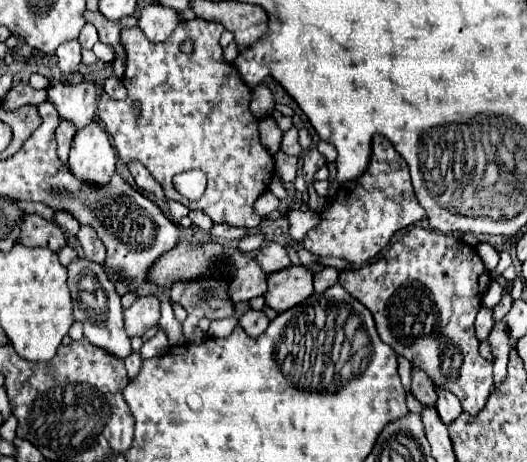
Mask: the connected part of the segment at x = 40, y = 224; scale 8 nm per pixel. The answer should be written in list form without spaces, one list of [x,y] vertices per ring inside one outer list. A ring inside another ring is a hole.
[[[23,213],[21,219],[21,233],[19,233],[19,243],[25,247],[47,247],[51,251],[57,251],[67,243],[67,237],[55,225],[53,221],[47,221],[39,215],[27,215]]]

